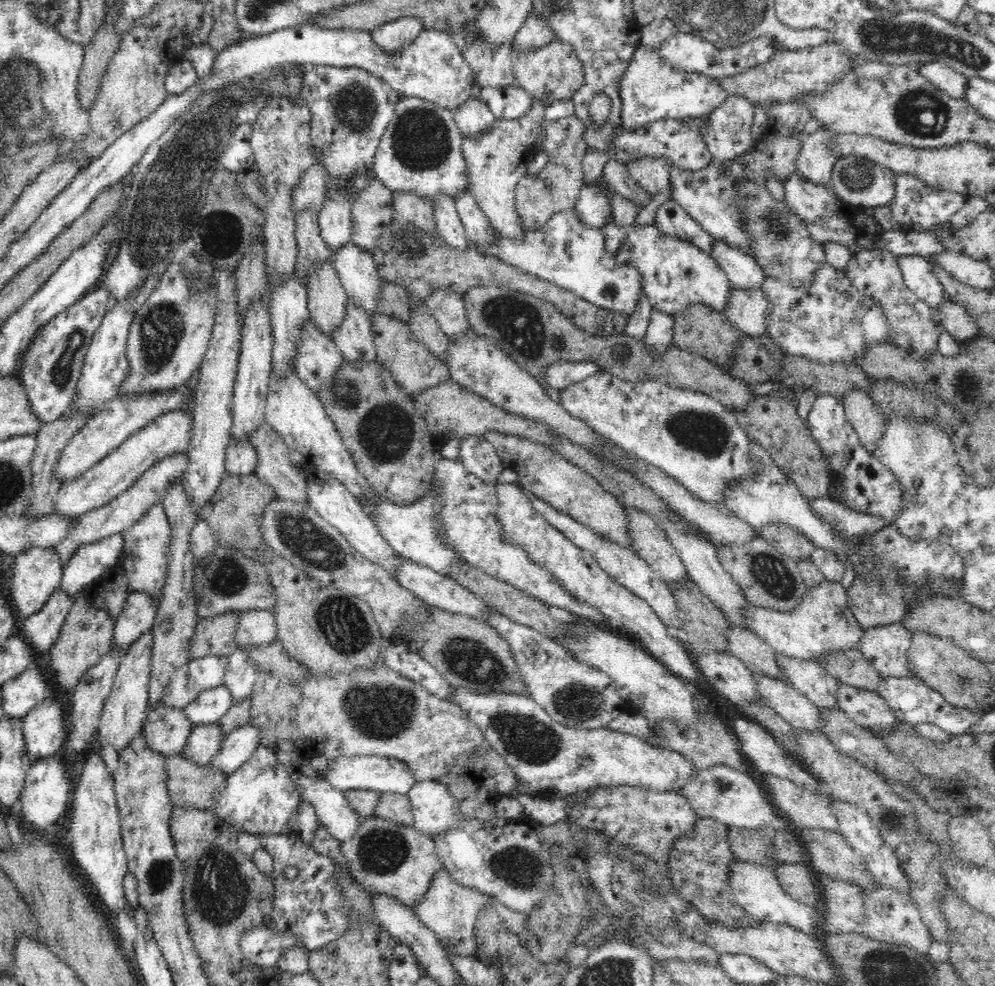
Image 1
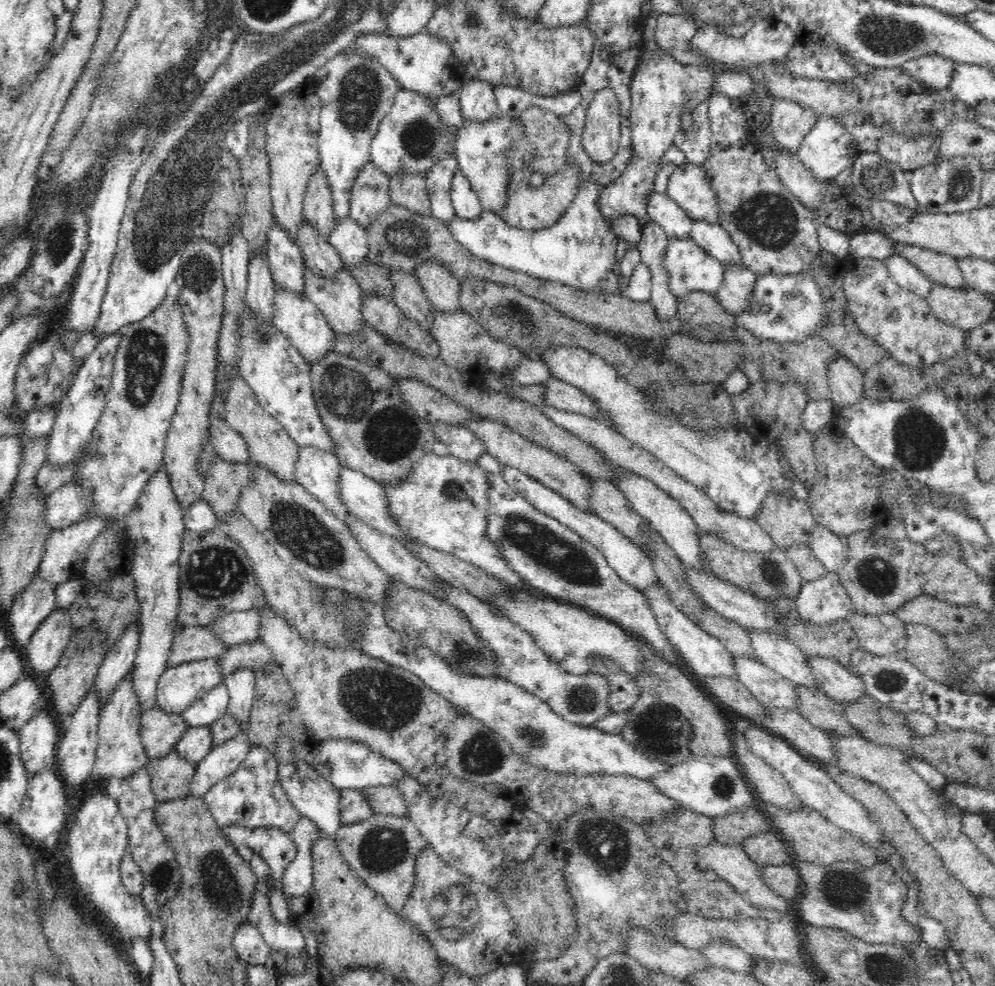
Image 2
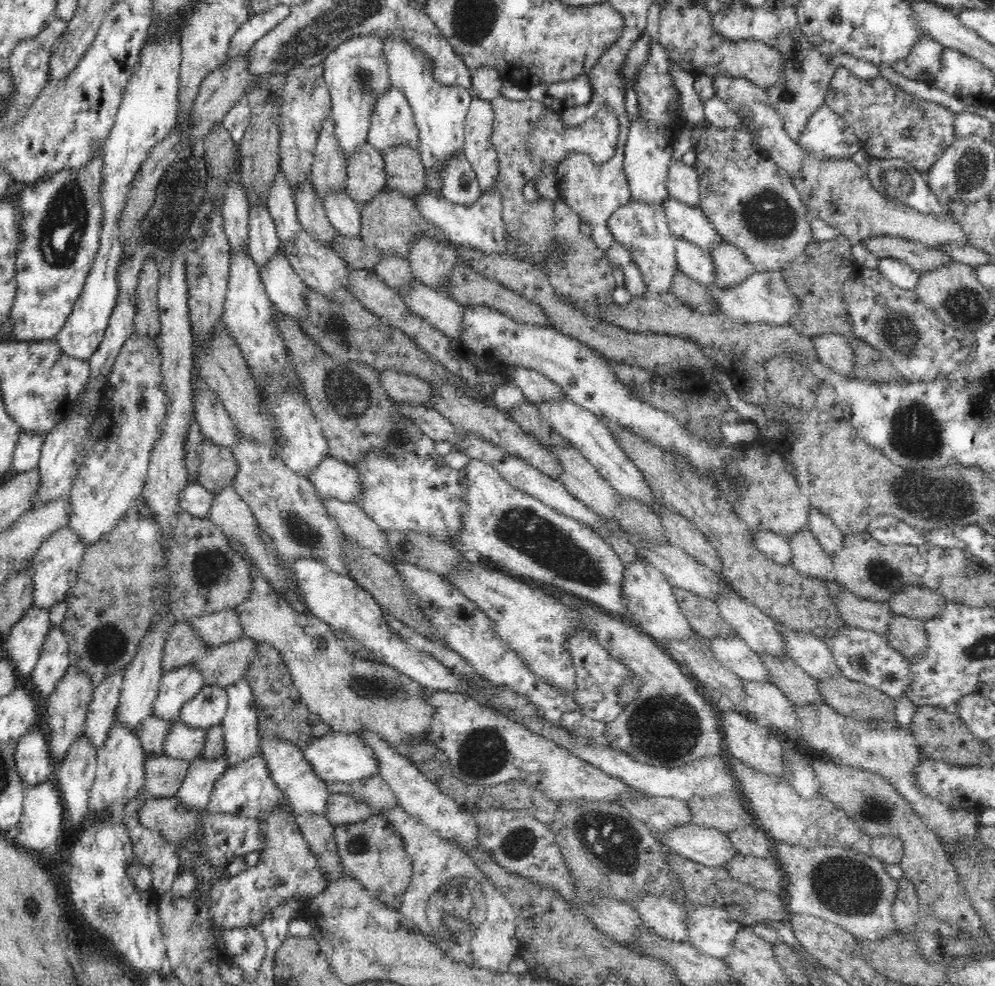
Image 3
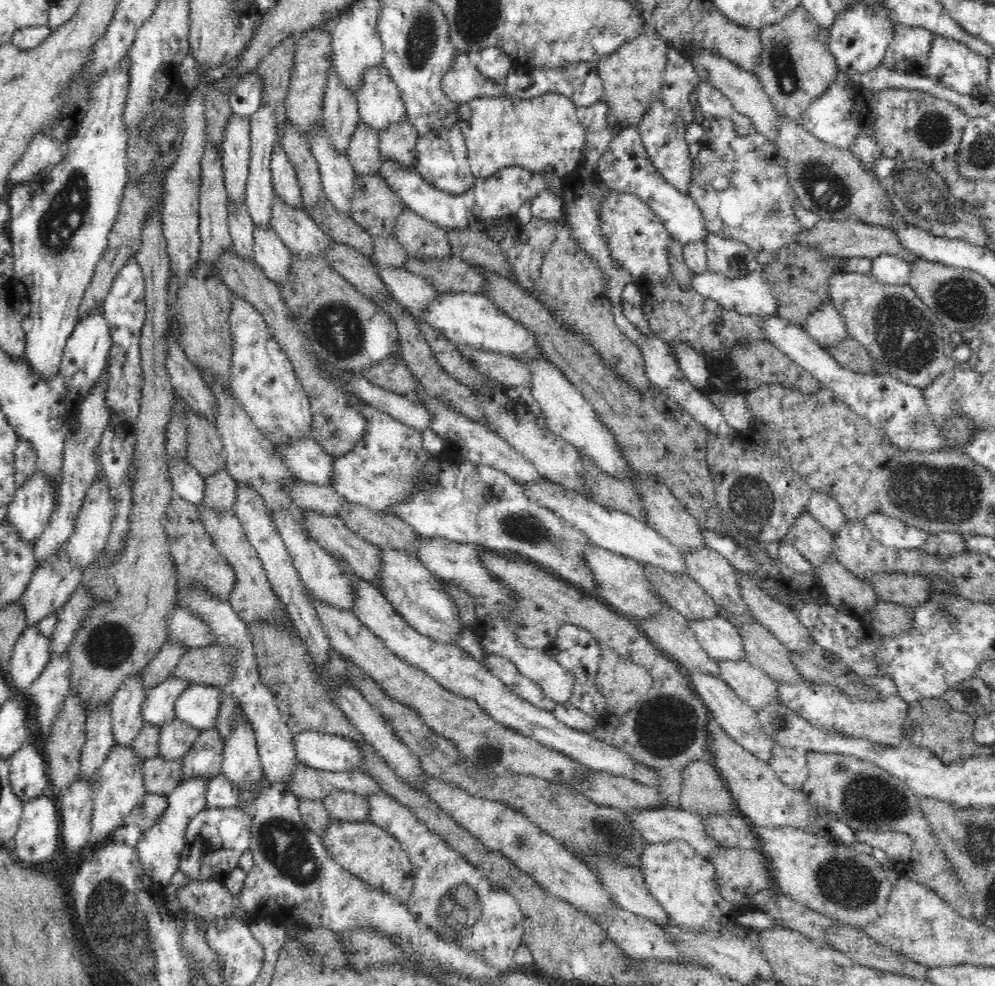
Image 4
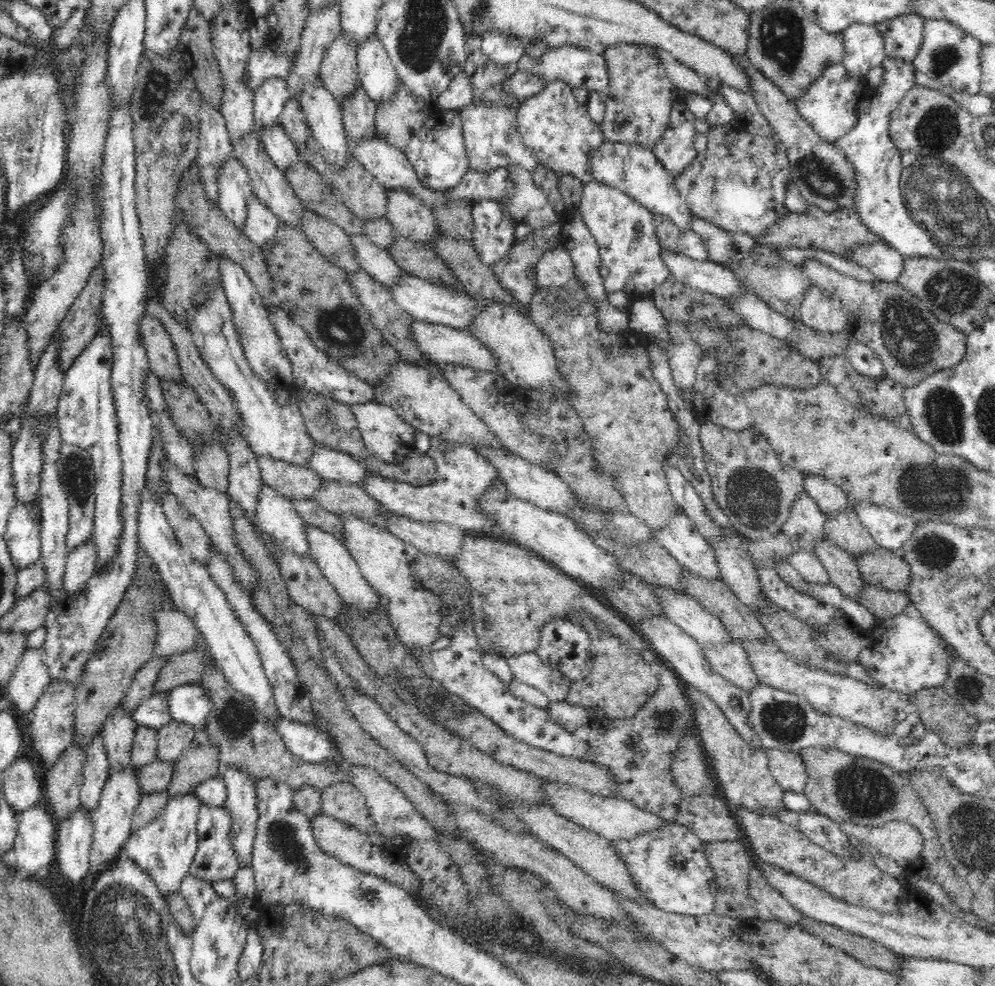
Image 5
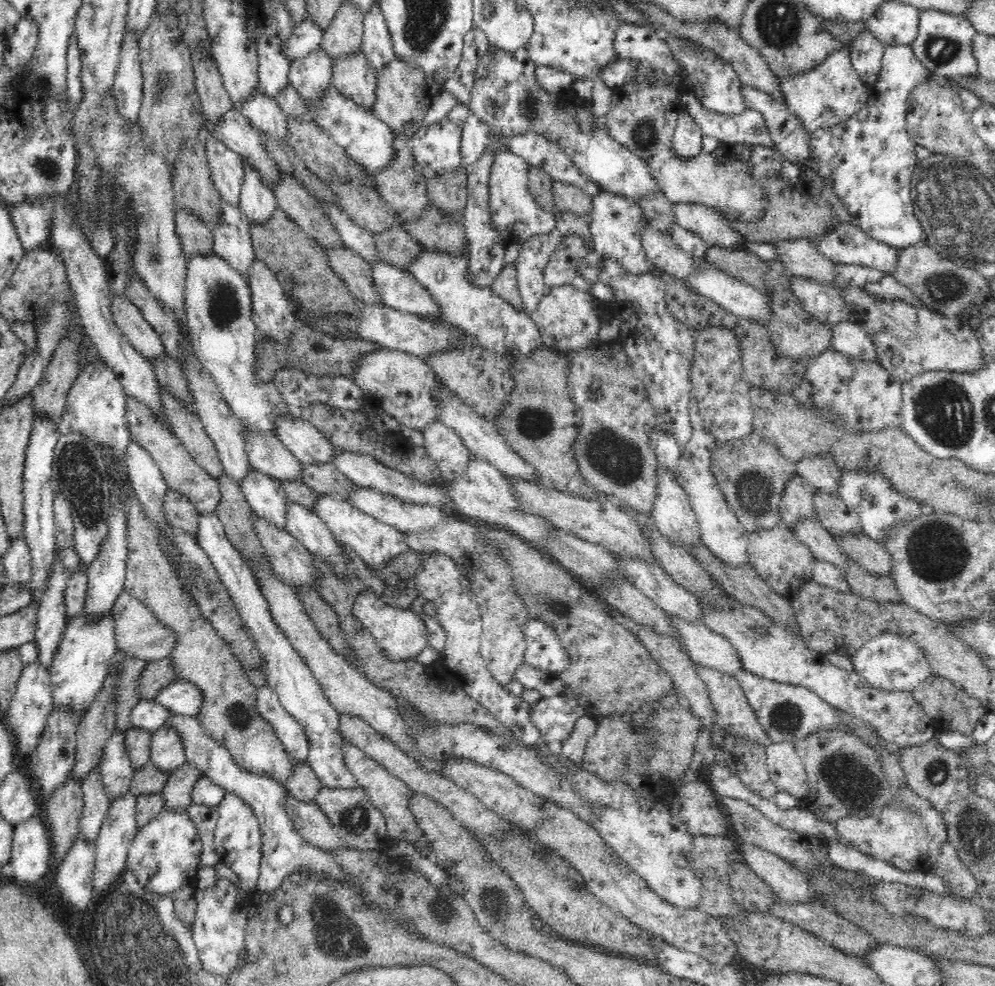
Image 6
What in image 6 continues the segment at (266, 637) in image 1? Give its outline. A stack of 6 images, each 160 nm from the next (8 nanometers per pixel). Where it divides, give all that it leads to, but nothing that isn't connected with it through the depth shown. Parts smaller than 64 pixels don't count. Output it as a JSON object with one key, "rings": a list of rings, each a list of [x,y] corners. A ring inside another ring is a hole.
{"rings":[[[120,593],[111,612],[115,624],[115,640],[118,653],[122,656],[131,656],[146,662],[169,658],[177,644],[175,632],[163,626],[152,609],[140,602],[132,594]]]}

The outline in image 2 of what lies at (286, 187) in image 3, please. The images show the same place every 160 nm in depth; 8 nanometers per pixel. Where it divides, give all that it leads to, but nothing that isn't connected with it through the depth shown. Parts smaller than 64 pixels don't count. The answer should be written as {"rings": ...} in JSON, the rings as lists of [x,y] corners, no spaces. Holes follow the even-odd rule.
{"rings":[[[275,222],[268,234],[266,251],[275,289],[288,289],[294,295],[305,293],[305,263],[296,238],[290,237],[288,231]]]}

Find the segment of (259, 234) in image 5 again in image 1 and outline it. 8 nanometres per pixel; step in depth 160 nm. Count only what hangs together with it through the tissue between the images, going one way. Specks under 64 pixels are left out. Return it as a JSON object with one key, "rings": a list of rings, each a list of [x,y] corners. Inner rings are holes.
{"rings":[[[309,320],[302,328],[295,359],[298,378],[317,395],[320,388],[328,386],[334,380],[343,362],[342,353],[333,338],[324,336]]]}

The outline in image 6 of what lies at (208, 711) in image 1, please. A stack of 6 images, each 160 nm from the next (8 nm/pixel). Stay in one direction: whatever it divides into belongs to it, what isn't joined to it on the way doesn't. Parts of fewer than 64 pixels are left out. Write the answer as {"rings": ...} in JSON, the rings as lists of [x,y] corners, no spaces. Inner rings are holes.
{"rings":[[[178,680],[168,684],[168,686],[164,686],[162,689],[155,697],[155,702],[167,708],[173,714],[198,716],[203,704],[203,695],[194,683]]]}

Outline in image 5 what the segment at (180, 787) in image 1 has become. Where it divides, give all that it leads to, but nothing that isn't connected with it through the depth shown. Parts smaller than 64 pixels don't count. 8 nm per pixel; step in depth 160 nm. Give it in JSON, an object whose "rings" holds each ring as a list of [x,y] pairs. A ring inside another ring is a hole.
{"rings":[[[156,758],[150,764],[138,767],[136,781],[143,794],[166,793],[173,778],[173,764]]]}

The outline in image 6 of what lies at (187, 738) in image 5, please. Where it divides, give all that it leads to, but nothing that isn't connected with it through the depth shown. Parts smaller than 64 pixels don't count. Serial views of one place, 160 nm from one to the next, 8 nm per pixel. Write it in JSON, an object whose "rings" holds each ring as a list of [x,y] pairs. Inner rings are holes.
{"rings":[[[170,725],[152,733],[150,740],[150,762],[162,771],[172,772],[186,761],[184,745],[178,731]]]}

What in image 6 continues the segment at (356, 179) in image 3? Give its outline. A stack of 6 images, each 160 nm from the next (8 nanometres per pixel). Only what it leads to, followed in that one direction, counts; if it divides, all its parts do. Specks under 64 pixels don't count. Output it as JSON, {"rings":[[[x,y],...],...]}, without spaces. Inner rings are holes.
{"rings":[[[361,50],[352,56],[342,56],[333,61],[331,84],[358,106],[368,110],[373,108],[376,100],[377,71],[370,66]]]}

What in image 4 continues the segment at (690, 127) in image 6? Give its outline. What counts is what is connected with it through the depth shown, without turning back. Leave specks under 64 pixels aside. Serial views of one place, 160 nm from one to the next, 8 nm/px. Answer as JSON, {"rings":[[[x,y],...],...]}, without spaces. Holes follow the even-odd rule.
{"rings":[[[672,46],[666,49],[667,65],[663,72],[663,83],[659,93],[651,100],[649,109],[637,124],[648,157],[658,173],[668,184],[678,191],[688,194],[693,178],[693,148],[685,141],[684,133],[688,125],[694,122],[693,106],[690,95],[694,92],[700,77],[692,61]]]}

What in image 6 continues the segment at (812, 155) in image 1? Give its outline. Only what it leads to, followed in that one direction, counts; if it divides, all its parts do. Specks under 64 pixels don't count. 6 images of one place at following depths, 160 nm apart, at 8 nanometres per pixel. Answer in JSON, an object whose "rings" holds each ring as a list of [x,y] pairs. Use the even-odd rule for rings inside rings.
{"rings":[[[843,46],[840,50],[829,54],[828,58],[816,68],[804,74],[792,74],[779,82],[788,110],[803,122],[810,134],[820,128],[826,130],[828,126],[836,126],[848,120],[857,110],[864,108],[870,90],[857,70],[854,70],[848,46]]]}

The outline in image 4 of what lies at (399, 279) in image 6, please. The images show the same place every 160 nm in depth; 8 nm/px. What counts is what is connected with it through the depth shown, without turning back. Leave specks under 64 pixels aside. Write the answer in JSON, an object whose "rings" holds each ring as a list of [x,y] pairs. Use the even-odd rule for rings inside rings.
{"rings":[[[464,292],[438,293],[437,300],[428,305],[428,308],[424,308],[424,312],[419,316],[428,325],[441,330],[456,346],[463,344],[476,350],[487,350],[517,359],[520,356],[536,358],[538,354],[543,354],[540,345],[536,343],[536,337],[532,336],[532,331],[508,317],[498,305],[484,295]]]}

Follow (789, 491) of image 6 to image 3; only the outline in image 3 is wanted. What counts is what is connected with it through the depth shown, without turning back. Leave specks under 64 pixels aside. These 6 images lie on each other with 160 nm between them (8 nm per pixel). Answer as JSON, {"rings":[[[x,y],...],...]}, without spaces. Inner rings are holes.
{"rings":[[[803,528],[787,541],[792,549],[792,565],[800,574],[822,580],[832,579],[833,557],[821,549],[810,530]]]}

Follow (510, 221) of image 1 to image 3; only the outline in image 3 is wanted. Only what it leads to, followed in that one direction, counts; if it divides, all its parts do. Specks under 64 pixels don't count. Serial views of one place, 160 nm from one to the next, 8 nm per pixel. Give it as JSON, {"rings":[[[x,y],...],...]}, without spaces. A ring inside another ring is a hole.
{"rings":[[[477,97],[471,100],[464,124],[462,150],[474,169],[482,193],[492,191],[499,176],[500,160],[491,143],[494,119],[491,102]]]}

